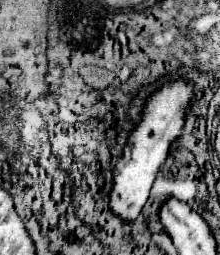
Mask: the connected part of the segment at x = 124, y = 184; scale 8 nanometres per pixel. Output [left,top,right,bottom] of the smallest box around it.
[110,80,192,222]

